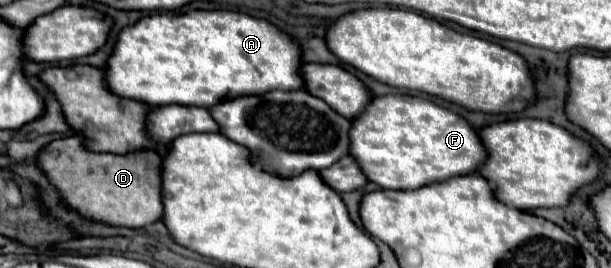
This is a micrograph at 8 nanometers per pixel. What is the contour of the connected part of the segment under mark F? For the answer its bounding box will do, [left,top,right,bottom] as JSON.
[349,96,487,190]

